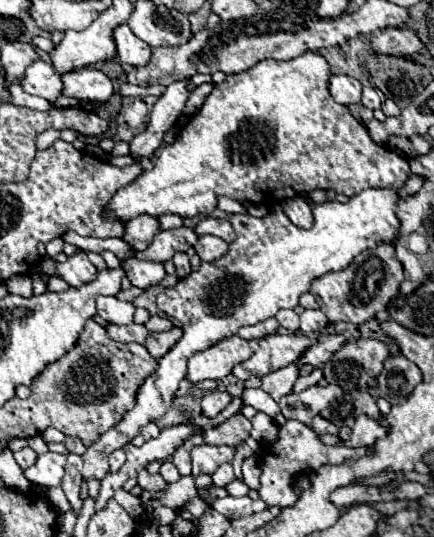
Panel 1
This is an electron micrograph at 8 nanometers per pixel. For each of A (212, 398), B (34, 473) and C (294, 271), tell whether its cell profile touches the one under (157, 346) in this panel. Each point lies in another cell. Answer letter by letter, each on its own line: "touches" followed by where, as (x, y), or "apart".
A: apart
B: apart
C: touches (174, 345)

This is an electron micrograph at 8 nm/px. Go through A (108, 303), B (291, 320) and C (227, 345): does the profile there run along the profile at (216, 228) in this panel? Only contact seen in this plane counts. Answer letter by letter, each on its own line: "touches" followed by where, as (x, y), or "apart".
A: apart
B: apart
C: apart

